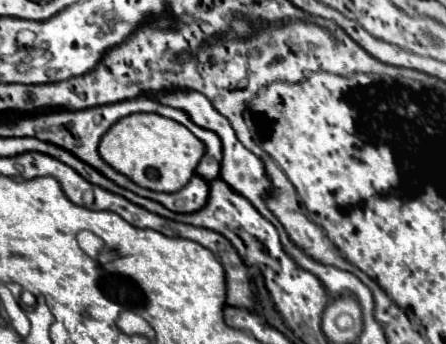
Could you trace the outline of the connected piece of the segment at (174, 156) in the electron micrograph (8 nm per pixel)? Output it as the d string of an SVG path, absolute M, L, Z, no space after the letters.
M135 113L119 119L99 143L101 159L117 173L129 177L139 187L161 193L179 191L195 175L203 153L203 143L189 129L157 113Z

